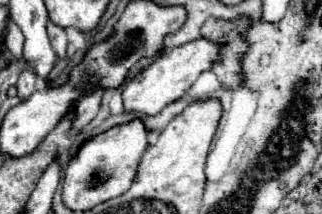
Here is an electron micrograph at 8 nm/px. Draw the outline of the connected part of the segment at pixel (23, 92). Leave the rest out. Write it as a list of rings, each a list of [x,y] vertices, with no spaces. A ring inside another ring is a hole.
[[[26,68],[26,70],[20,74],[16,88],[18,88],[18,96],[20,96],[22,100],[26,100],[26,98],[36,90],[36,76],[34,76],[34,72],[30,72],[30,68]]]

